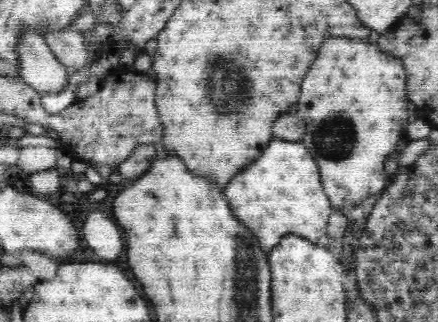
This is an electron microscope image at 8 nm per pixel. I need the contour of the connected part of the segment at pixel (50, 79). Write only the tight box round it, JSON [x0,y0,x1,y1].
[19,30,69,94]

